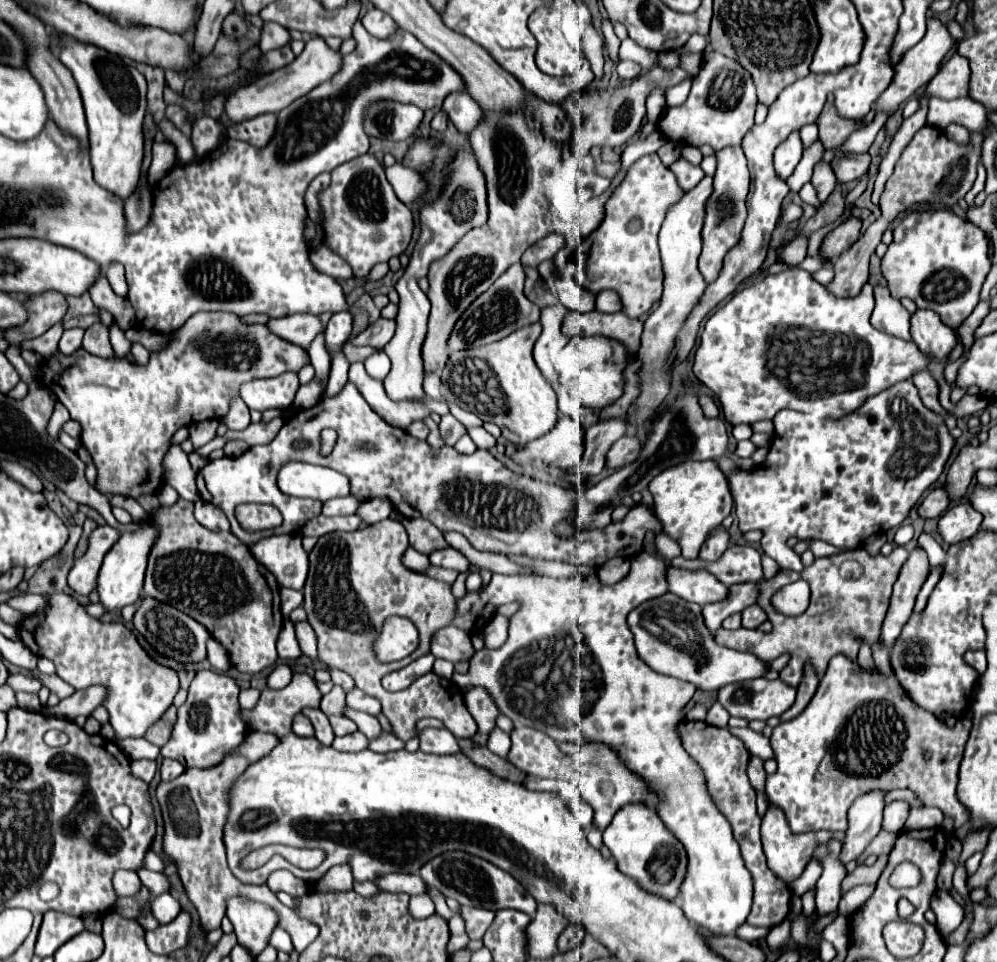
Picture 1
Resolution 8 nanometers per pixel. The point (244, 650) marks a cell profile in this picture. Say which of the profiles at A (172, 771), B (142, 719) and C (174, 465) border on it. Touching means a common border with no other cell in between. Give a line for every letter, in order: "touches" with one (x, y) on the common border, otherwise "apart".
A: apart
B: apart
C: touches (186, 499)

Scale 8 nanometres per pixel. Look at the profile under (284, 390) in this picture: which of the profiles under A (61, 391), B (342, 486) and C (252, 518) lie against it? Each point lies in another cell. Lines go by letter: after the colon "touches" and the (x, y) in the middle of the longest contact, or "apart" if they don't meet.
A: touches (267, 377)
B: apart
C: apart

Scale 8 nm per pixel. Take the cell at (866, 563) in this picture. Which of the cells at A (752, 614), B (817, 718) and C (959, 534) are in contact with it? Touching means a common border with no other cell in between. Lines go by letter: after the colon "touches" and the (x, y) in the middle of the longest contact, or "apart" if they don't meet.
A: touches (763, 610)
B: touches (842, 655)
C: apart

